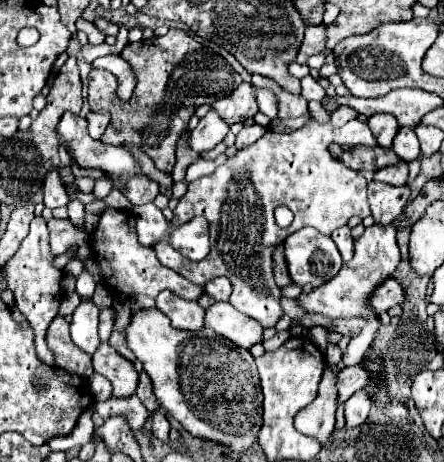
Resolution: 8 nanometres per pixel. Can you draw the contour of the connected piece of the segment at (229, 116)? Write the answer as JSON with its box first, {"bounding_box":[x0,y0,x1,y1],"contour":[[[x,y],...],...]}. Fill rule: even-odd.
{"bounding_box":[211,83,259,127],"contour":[[[241,83],[231,95],[221,101],[215,101],[211,107],[229,127],[235,123],[243,123],[249,117],[255,117],[259,111],[255,95],[251,91],[251,83]]]}

